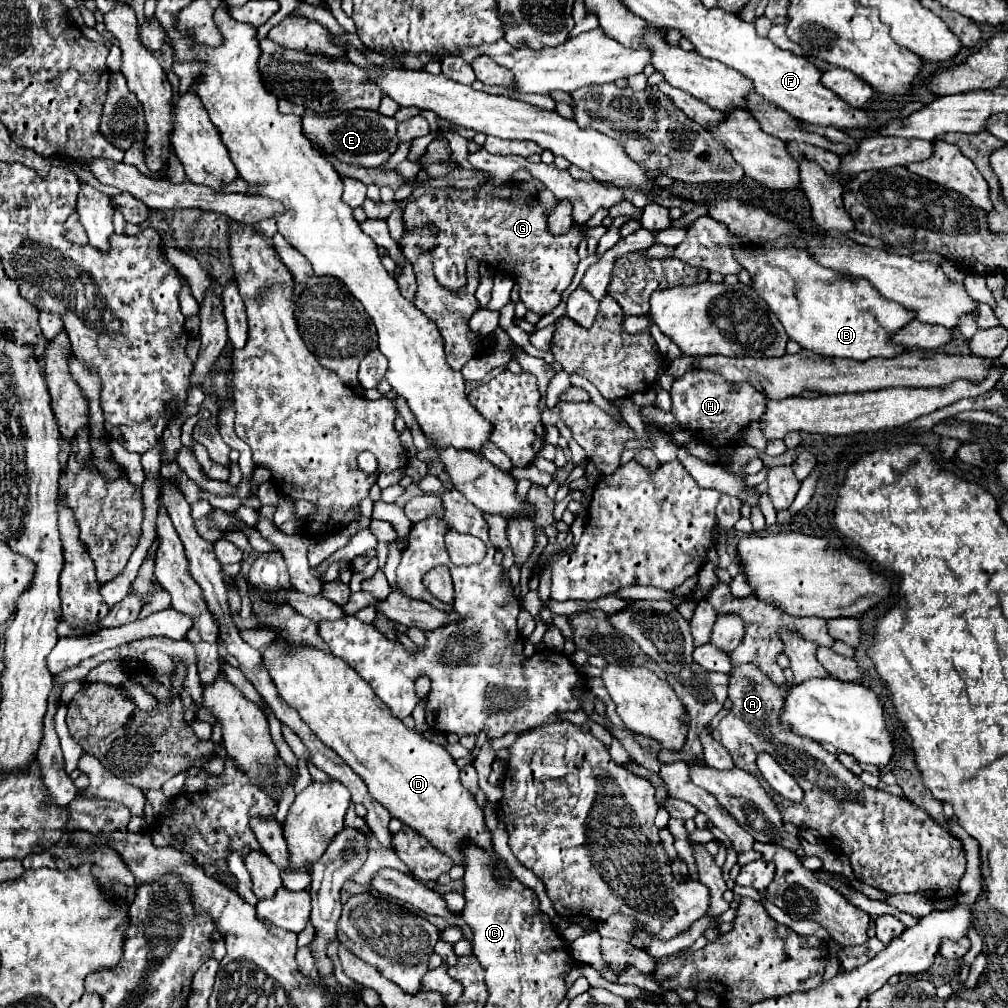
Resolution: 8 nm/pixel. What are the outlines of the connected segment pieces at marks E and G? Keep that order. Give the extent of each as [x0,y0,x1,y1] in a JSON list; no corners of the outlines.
[[304,108,398,168],[404,182,582,314]]

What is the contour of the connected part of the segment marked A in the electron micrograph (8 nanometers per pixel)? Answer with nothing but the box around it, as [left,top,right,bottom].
[712,664,966,899]

